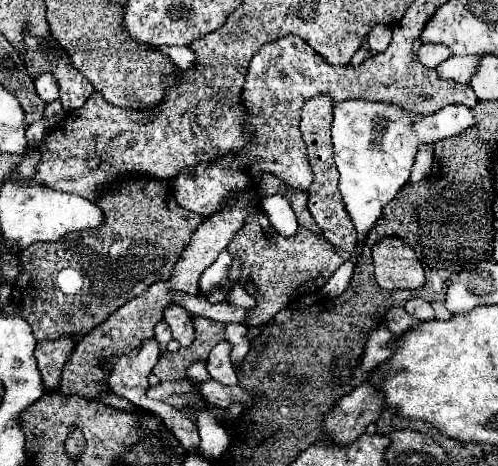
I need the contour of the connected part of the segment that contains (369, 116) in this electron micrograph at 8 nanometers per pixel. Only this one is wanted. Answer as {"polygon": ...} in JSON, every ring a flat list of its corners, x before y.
{"polygon":[[353,99,353,101,343,101,333,105,333,152,334,161,339,169,339,191,343,197,345,211,351,215,351,221,357,231,357,251,361,249,369,229,375,225,375,221,381,217,383,207,397,195,397,191,409,181,411,165,415,151,419,149,421,143,435,143,445,137,459,135,467,127,475,125,475,117,471,115,469,107,465,105,447,105,445,109,439,109,431,117,415,117,395,105,383,105,383,103,371,103,363,99]]}

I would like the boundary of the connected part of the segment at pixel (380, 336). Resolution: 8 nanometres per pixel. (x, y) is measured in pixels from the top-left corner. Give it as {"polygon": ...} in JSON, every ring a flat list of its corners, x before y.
{"polygon":[[385,325,377,327,377,329,371,333,371,337,369,337,367,345,365,345,365,351,363,351,363,355,361,355,361,369,363,369,363,371,371,371,371,369,375,369,381,361,385,361,385,359,393,353,391,347,389,347,389,341,393,341,393,339,395,339,395,335,393,335]]}

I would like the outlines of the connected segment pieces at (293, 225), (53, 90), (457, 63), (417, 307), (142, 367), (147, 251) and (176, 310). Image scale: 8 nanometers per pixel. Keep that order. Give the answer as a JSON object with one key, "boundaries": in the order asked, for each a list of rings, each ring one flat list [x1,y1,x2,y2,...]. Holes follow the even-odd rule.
{"boundaries":[[[279,195,265,197,261,201,261,207,263,207,265,215,269,217,269,221,277,233,281,233,283,237,295,237,297,235,299,223,297,223,297,217,295,217,295,213,285,197,279,197]],[[39,73,39,77,35,77,33,81,35,81,39,97,45,103,51,103,51,101,55,101,59,97,59,87,55,85,57,81,47,81,47,75,43,75,43,73]],[[471,55,471,57,449,57,445,59,435,71,439,73,439,77,443,81,457,81,461,85,467,85,469,79,471,79,471,73,475,69,475,61,477,57]],[[409,299,409,301,405,303,405,311,411,313,413,317,417,317,419,321,429,321,429,319,435,317,431,303,427,303,427,301,423,301,423,299]],[[155,337,143,341,141,347,131,349,129,353,125,353,123,357,117,359,117,363,107,379,107,387,113,393,129,399,137,407,153,413,155,401,149,401,145,393,149,387,147,377,149,377,151,369,155,367,159,353,161,353,159,341]],[[123,175,103,187,95,205,103,211,103,223,97,229,71,231,57,243,33,243,23,251,23,273,13,283,13,301,3,315,19,313,33,329,37,341,61,335,87,335,121,305,147,291,149,285,173,275,183,249,203,215,177,205,173,187,151,175],[117,229,135,229,133,233,115,233],[61,277,73,277,65,285]],[[169,305,163,311,163,319,171,327,173,339,177,339,183,347,191,345,191,341,193,341,193,321,191,321,191,315,187,313,187,309,183,309,179,305]]]}

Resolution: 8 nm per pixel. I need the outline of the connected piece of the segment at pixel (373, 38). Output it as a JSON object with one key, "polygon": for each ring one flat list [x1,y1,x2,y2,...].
{"polygon":[[375,25,373,31,369,33,367,41,369,41,371,53,379,53,379,51,387,49,387,45,391,43,391,27,387,27,387,25]]}

